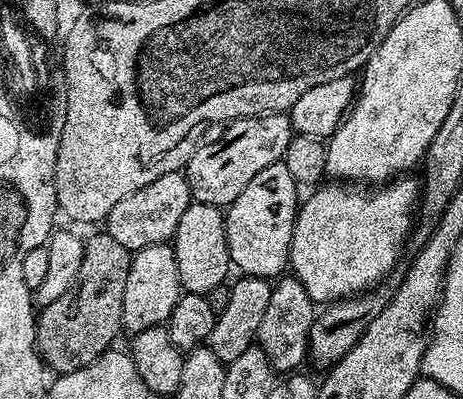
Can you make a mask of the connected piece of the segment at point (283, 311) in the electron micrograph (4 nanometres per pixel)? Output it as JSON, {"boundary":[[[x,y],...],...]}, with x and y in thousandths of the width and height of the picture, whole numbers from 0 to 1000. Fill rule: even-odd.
{"boundary":[[[600,697],[587,712],[587,724],[585,754],[577,754],[577,774],[568,774],[568,805],[559,805],[555,860],[568,885],[577,885],[592,932],[633,935],[648,922],[641,917],[650,907],[661,907],[667,885],[667,837],[680,797],[680,762],[667,747],[663,724],[654,724],[654,714],[637,697]]]}

